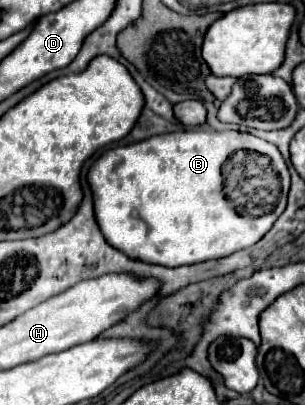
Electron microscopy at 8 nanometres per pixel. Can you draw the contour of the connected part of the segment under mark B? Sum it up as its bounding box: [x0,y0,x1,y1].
[87,130,289,268]

